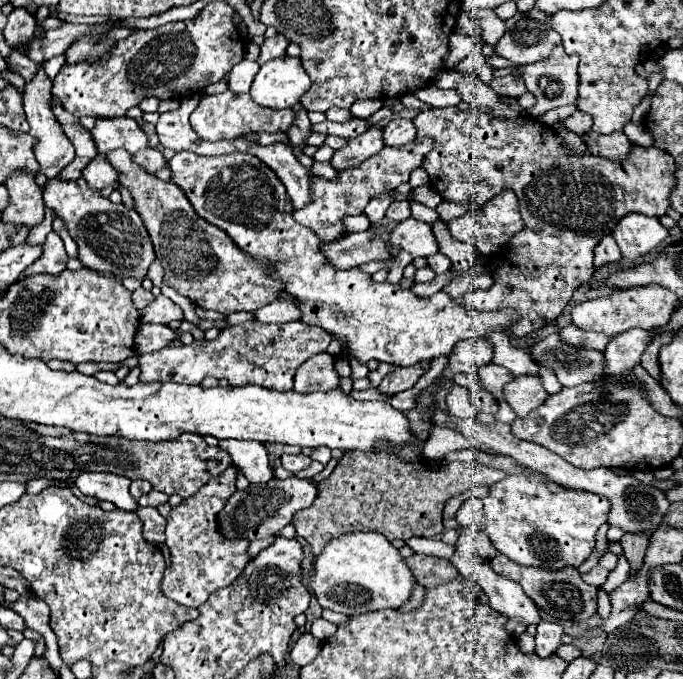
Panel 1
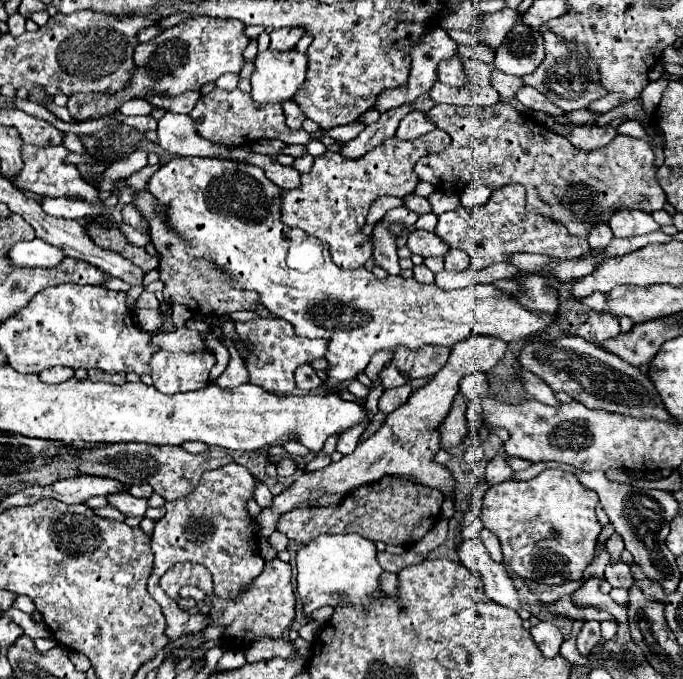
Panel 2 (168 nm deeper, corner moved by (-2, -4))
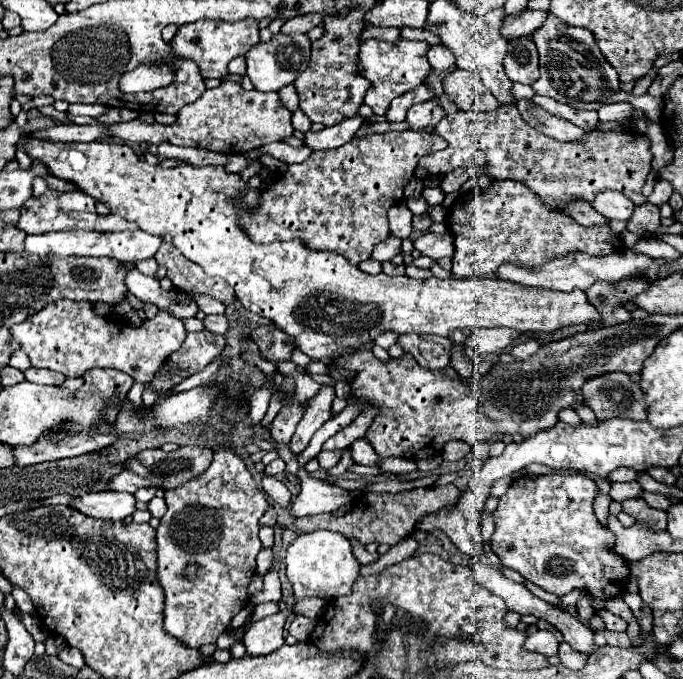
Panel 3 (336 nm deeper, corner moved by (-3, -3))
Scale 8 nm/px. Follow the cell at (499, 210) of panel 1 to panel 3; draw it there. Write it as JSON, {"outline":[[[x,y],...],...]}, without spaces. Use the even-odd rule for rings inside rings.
{"outline":[[[513,179],[495,181],[487,191],[477,191],[469,199],[455,203],[449,209],[447,225],[455,237],[451,269],[455,277],[491,277],[505,263],[535,267],[549,259],[569,255],[571,251],[607,255],[623,249],[619,237],[615,243],[609,225],[581,227],[569,215],[545,207],[533,191]]]}

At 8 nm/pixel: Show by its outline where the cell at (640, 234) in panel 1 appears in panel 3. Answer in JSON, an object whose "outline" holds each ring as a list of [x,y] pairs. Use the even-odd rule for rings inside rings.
{"outline":[[[601,191],[597,197],[595,197],[595,201],[593,201],[593,207],[601,213],[601,215],[605,215],[607,219],[611,219],[611,221],[629,221],[631,219],[631,215],[633,215],[633,209],[635,209],[635,205],[633,205],[633,201],[629,201],[623,193],[619,193],[619,191]]]}

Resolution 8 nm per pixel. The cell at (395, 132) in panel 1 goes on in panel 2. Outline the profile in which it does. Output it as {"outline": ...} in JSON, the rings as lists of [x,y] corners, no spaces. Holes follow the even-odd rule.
{"outline":[[[412,110],[410,114],[406,114],[402,120],[400,120],[400,126],[396,130],[396,138],[400,140],[414,140],[430,130],[434,130],[436,126],[426,118],[424,112],[418,112],[418,110]]]}

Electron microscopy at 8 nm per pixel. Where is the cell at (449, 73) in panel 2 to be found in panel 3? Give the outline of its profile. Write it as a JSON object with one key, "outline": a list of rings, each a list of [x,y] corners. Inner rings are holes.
{"outline":[[[433,45],[427,53],[427,59],[433,67],[433,71],[449,71],[449,69],[455,69],[455,59],[453,59],[453,53],[449,51],[449,47],[445,45]]]}

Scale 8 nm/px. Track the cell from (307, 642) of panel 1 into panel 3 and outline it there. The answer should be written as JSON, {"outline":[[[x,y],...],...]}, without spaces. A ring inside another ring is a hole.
{"outline":[[[279,611],[271,617],[265,617],[253,623],[243,637],[247,653],[257,657],[257,655],[269,655],[277,651],[279,647],[283,647],[285,645],[285,639],[283,639],[285,619],[287,619],[287,611],[285,613]]]}

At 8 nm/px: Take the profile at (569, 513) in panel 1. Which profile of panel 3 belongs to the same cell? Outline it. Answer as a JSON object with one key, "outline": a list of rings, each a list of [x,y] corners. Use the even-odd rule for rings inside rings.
{"outline":[[[557,473],[539,477],[521,475],[509,485],[507,493],[499,497],[499,507],[493,511],[495,519],[495,533],[491,537],[493,553],[501,559],[505,567],[515,569],[527,581],[559,597],[567,595],[577,587],[589,591],[597,599],[609,599],[619,593],[625,593],[629,577],[627,561],[619,557],[613,549],[605,549],[607,545],[613,543],[613,533],[601,527],[601,523],[593,513],[595,495],[597,495],[595,481],[583,475],[557,475]]]}

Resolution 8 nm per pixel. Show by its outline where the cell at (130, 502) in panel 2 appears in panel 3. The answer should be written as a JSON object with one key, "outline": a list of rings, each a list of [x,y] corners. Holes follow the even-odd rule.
{"outline":[[[99,491],[99,493],[85,493],[77,497],[71,507],[79,509],[81,513],[97,519],[111,519],[123,521],[135,513],[135,497],[131,493],[115,493],[115,491]]]}

